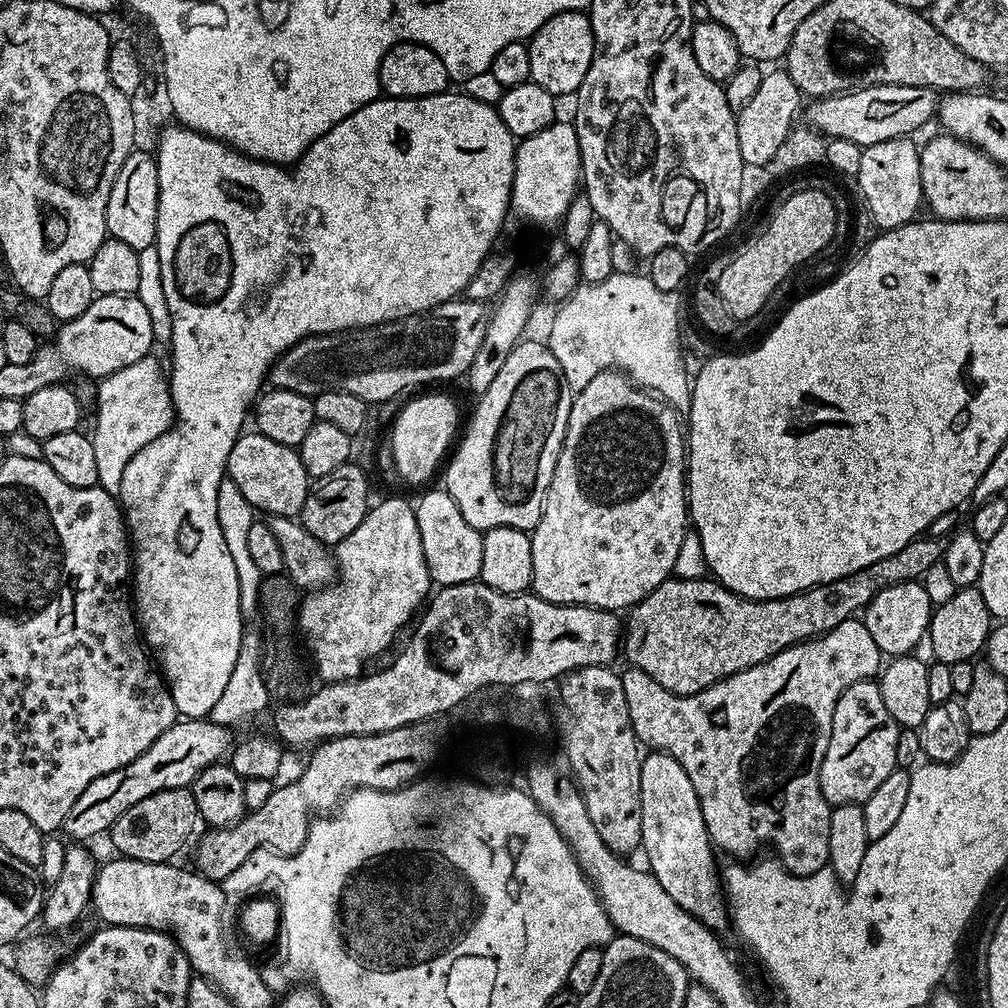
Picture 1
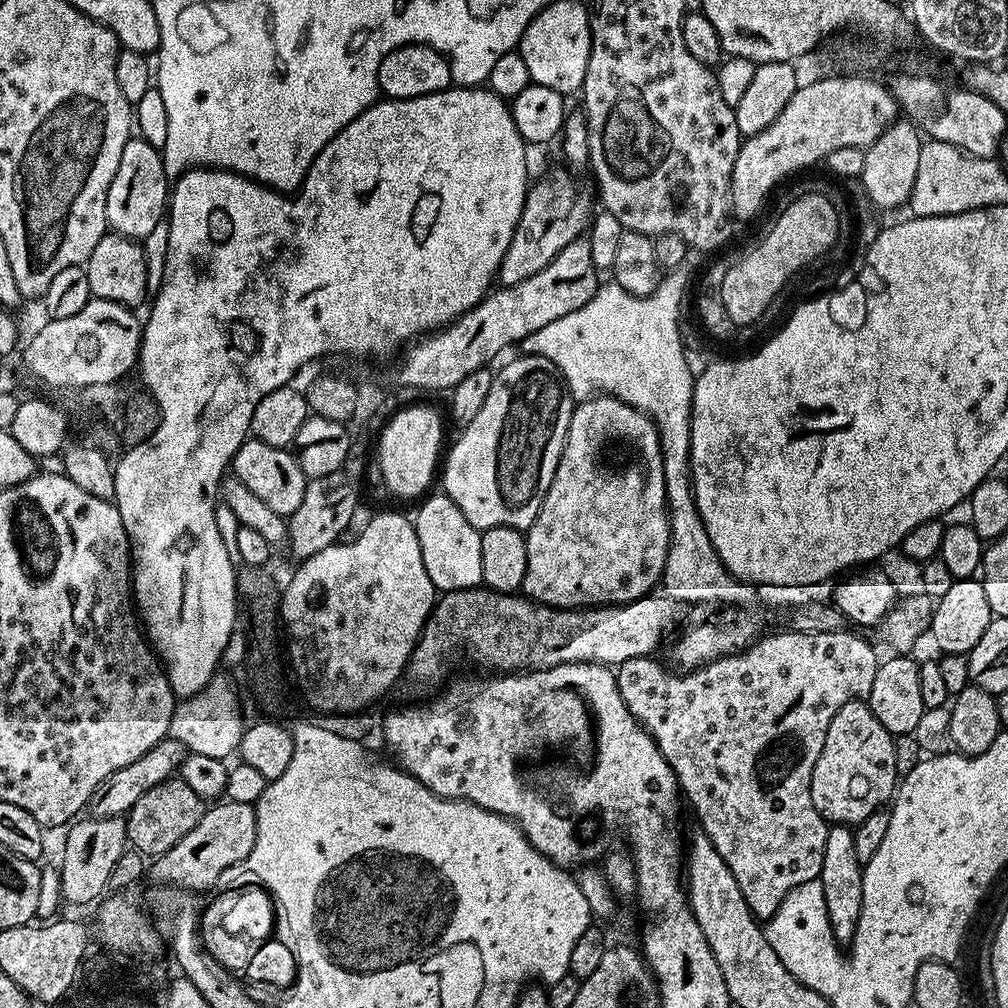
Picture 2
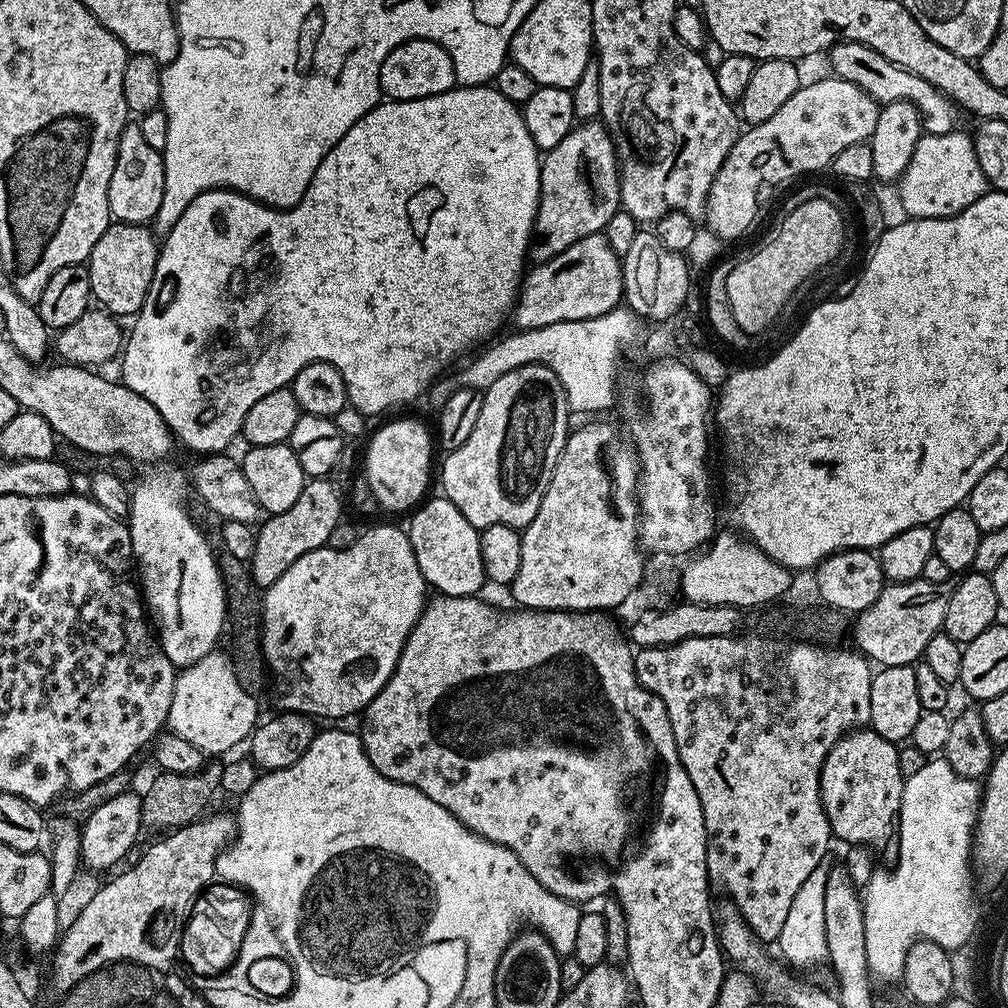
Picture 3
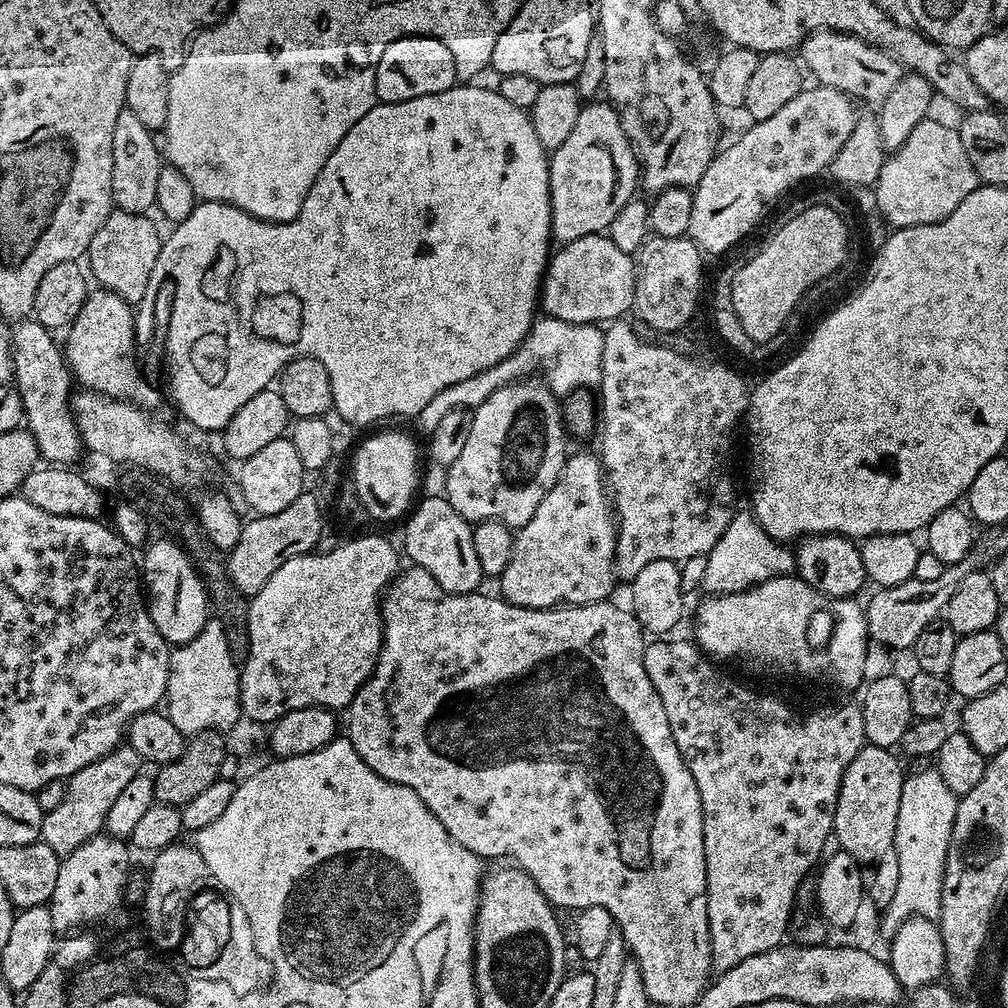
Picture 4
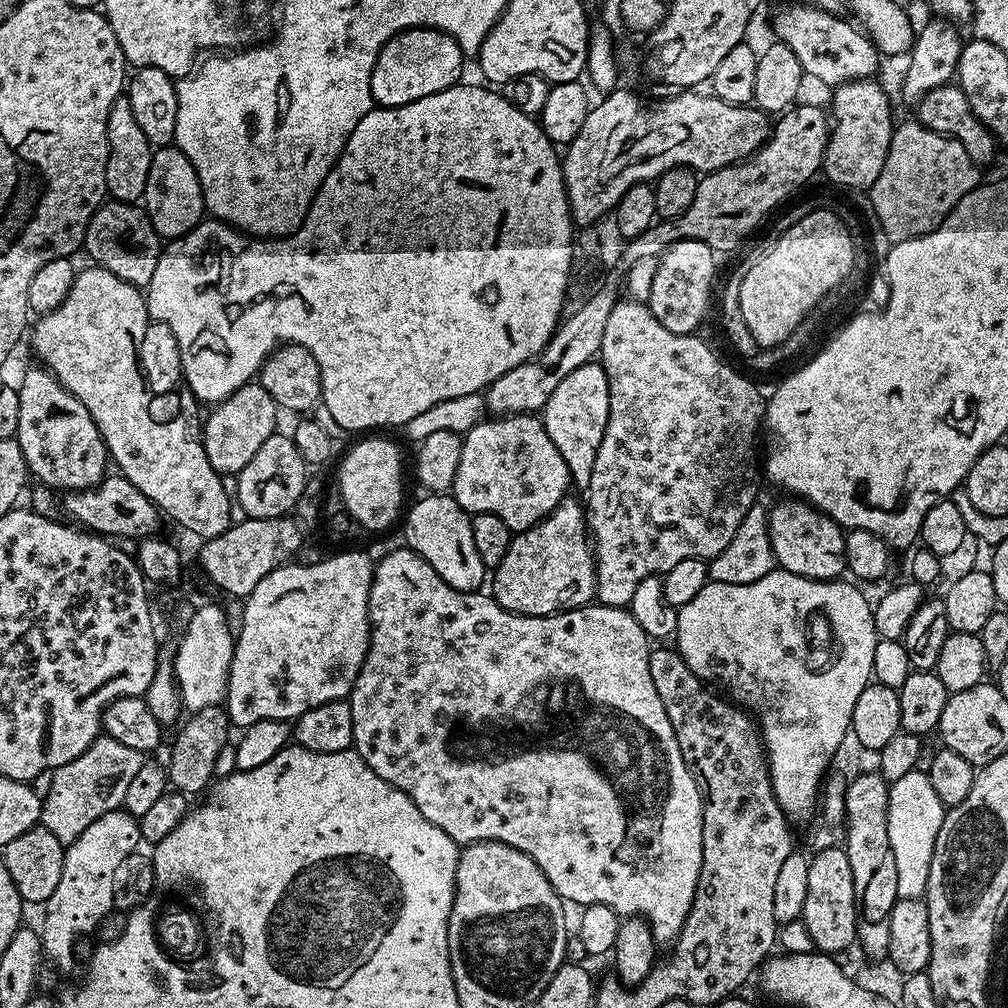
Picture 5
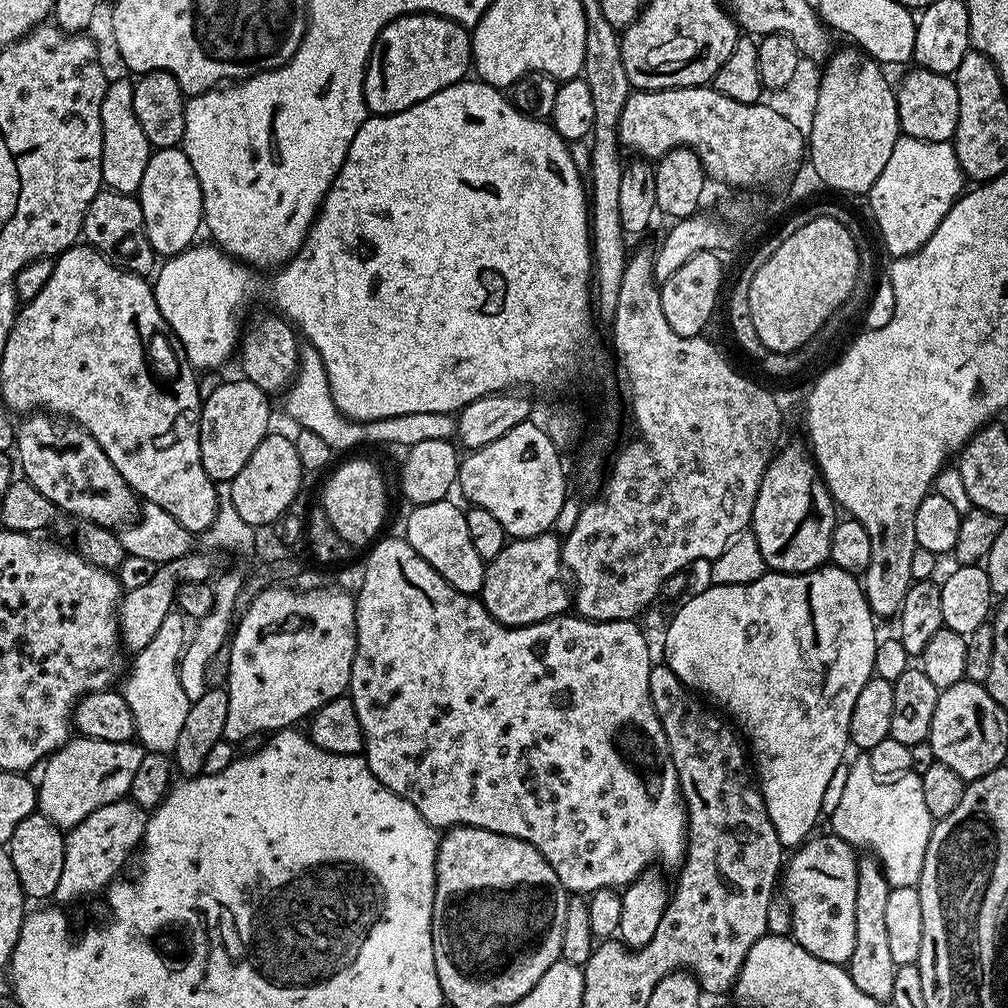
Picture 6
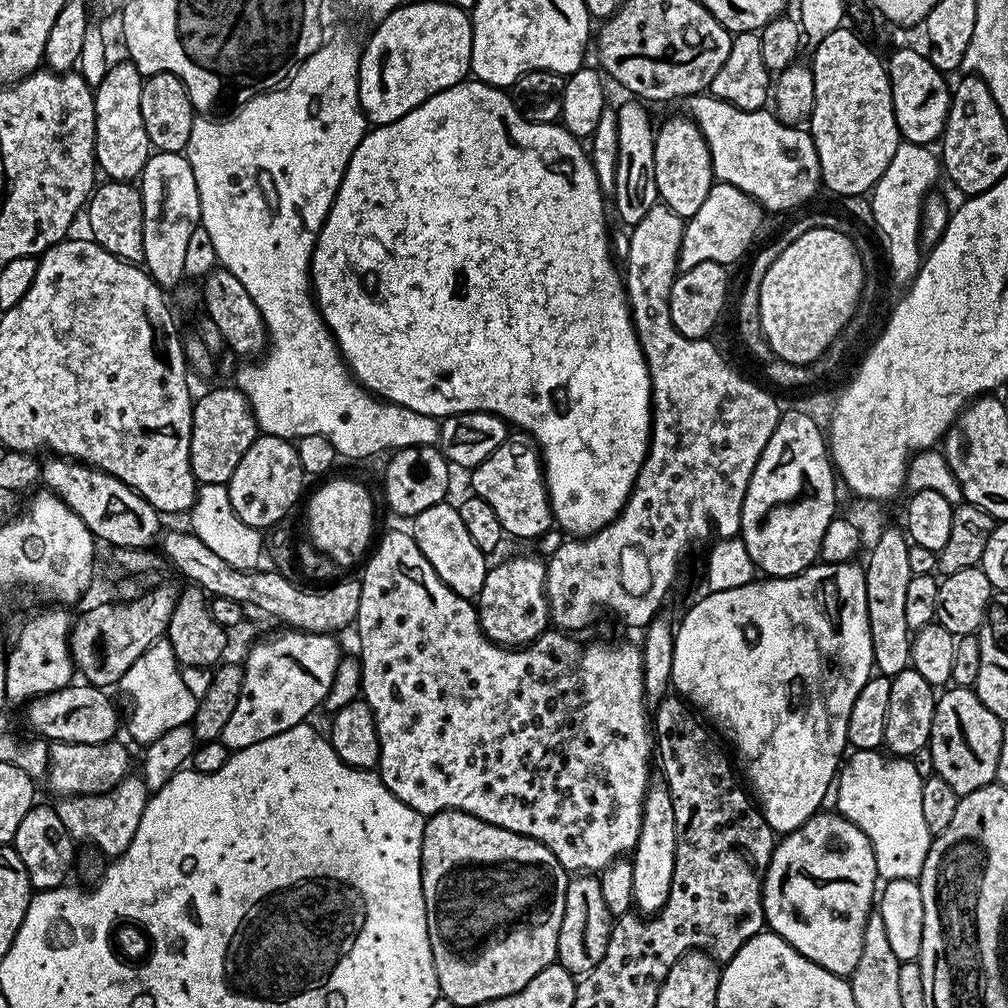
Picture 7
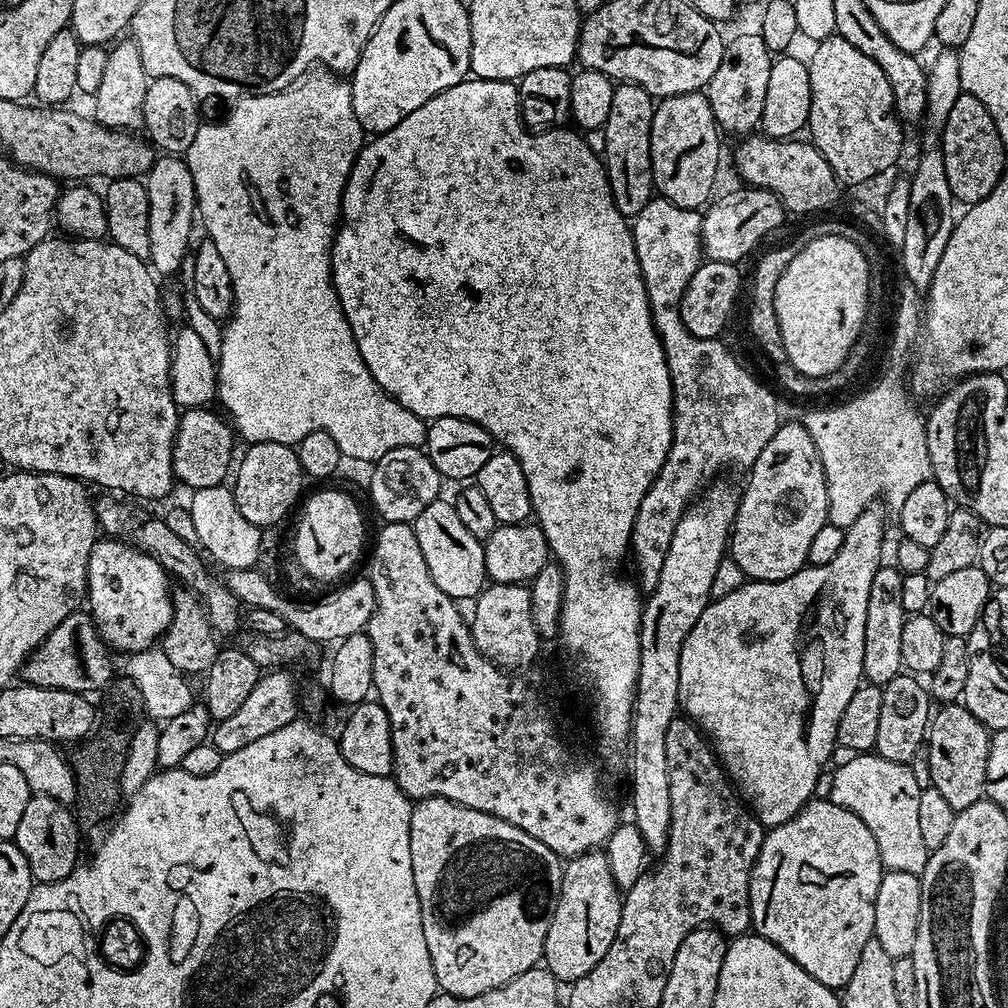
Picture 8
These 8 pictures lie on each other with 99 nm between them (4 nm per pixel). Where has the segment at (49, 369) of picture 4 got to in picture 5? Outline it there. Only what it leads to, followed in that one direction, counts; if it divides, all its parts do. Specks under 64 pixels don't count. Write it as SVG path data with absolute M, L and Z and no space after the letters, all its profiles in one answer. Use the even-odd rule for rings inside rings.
M35 367L26 369L18 383L18 430L14 437L22 450L22 458L26 458L28 471L35 479L37 476L36 480L41 485L47 485L52 490L81 492L83 488L93 488L104 479L110 468L108 448L104 445L102 434L90 410L86 410L86 406L82 406L82 402L74 398L70 390L63 388L47 368Z

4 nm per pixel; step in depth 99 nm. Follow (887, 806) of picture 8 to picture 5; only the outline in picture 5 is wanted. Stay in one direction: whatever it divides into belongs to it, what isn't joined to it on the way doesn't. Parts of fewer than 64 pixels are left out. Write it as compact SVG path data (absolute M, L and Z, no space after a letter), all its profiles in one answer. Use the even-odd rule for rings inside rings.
M911 772L891 781L888 790L888 833L890 850L898 862L898 894L901 898L920 898L928 891L930 858L938 830L942 830L945 807L934 794L927 772Z

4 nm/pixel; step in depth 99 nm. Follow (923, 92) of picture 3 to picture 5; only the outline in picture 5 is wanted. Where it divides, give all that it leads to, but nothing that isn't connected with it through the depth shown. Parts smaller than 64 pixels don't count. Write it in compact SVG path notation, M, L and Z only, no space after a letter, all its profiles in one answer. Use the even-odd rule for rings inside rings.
M792 4L784 8L776 16L775 39L781 44L790 46L794 54L798 54L798 62L802 62L802 70L805 77L817 80L820 84L832 84L839 86L848 84L851 80L866 80L875 77L880 68L882 56L868 36L851 19L843 20L843 15L828 12L826 9L808 4Z

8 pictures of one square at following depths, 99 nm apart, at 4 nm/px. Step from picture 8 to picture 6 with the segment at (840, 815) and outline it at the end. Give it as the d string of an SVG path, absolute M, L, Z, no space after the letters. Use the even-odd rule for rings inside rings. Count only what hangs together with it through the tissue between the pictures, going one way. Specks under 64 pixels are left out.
M816 834L795 849L782 868L782 892L784 888L792 907L792 939L810 950L814 958L841 966L847 965L854 954L854 902L858 902L855 850L845 837Z

